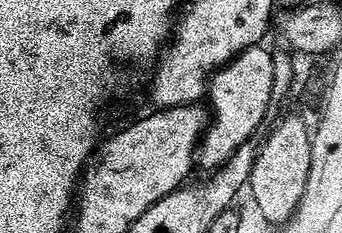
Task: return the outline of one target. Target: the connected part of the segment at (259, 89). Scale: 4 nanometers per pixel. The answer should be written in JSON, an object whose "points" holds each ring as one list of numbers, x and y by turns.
{"points":[[257,46,246,50,237,60,232,60,216,73,210,81,210,123,204,139,201,140,198,149,198,164,202,169,215,170,221,168,246,141,253,139,256,131,263,126,264,120,269,119,268,111,272,105,274,94,274,56,267,52,267,47]]}

